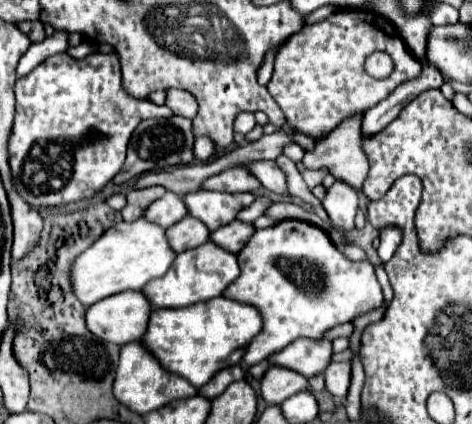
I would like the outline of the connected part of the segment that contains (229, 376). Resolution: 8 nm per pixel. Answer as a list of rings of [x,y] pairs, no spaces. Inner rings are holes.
[[[236,364],[236,366],[230,366],[230,368],[224,368],[224,370],[216,372],[216,374],[210,378],[210,382],[204,384],[204,386],[198,390],[198,394],[200,394],[200,396],[206,396],[208,400],[212,400],[212,398],[216,398],[218,394],[222,394],[228,384],[232,384],[232,382],[236,382],[236,380],[242,380],[242,378],[244,378],[244,370],[242,370],[238,364]]]

